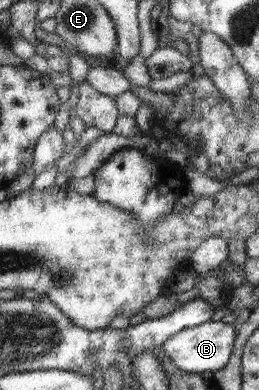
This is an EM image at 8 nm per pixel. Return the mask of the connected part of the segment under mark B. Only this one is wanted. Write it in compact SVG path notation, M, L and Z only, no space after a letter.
M207 321L199 326L181 330L175 336L164 340L162 349L173 364L184 372L201 373L209 370L214 373L229 362L235 336L237 336L235 327L223 321Z

